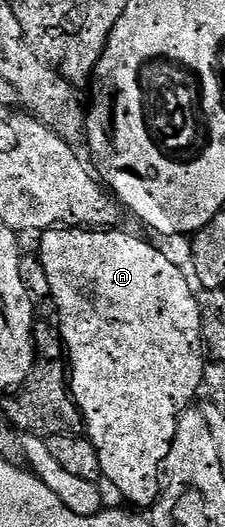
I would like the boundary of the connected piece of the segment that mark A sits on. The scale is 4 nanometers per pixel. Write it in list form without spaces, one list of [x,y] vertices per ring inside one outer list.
[[[58,226],[46,228],[40,233],[41,249],[39,255],[43,262],[43,270],[47,270],[47,282],[51,282],[51,300],[57,303],[57,316],[61,329],[61,339],[64,351],[67,353],[67,387],[73,394],[77,409],[81,411],[84,431],[95,446],[99,454],[99,466],[102,477],[113,483],[113,488],[126,500],[129,506],[136,506],[141,510],[152,509],[153,503],[161,495],[163,487],[163,465],[167,454],[173,445],[177,433],[177,419],[186,408],[194,403],[197,391],[201,388],[201,379],[205,376],[207,353],[201,342],[201,319],[199,318],[199,302],[194,285],[179,272],[174,263],[170,263],[161,254],[153,242],[140,240],[129,232],[122,230],[98,230],[80,226]]]

